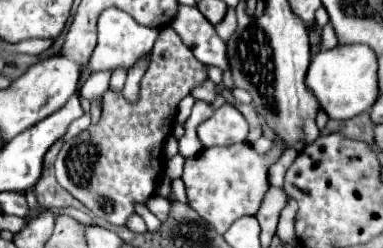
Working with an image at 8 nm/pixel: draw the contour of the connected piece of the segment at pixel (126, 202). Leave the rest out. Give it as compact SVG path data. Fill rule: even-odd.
M167 26L157 36L151 64L141 80L141 98L135 104L129 104L121 94L107 90L103 98L103 112L95 126L91 126L87 132L79 134L77 138L63 144L57 162L55 162L55 176L57 182L73 196L77 198L87 210L91 210L95 216L111 222L111 224L125 224L127 218L135 212L133 204L141 202L145 204L147 198L153 196L153 188L161 176L163 168L163 152L161 142L171 134L171 126L175 120L177 104L181 98L189 96L193 88L201 86L201 82L207 80L207 66L193 58L193 52L181 42L177 32Z

